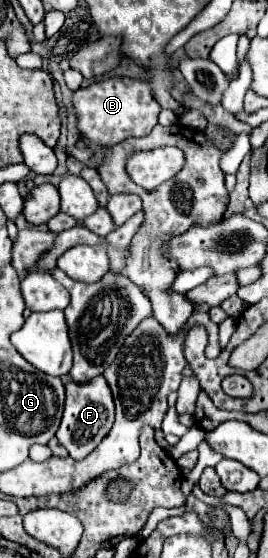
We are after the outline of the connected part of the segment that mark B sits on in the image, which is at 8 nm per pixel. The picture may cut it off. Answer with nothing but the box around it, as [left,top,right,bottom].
[71,77,159,149]

